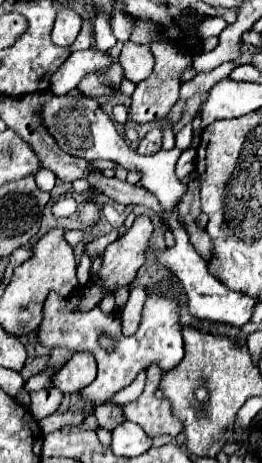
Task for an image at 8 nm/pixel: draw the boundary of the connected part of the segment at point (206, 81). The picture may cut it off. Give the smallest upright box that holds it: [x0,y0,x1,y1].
[179,62,240,100]

